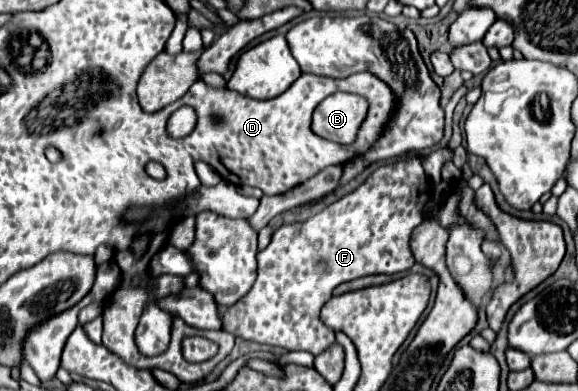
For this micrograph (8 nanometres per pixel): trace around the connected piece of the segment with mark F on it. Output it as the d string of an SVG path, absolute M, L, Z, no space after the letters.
M408 158L376 168L354 192L336 200L306 222L278 228L272 234L268 248L258 252L258 278L252 290L222 314L224 330L234 336L242 336L244 340L282 346L290 352L306 350L314 356L324 352L336 340L334 330L320 320L320 308L330 300L332 290L340 282L348 282L366 274L396 274L408 270L414 264L408 240L418 222L422 222L422 208L426 202L428 176L420 158Z

